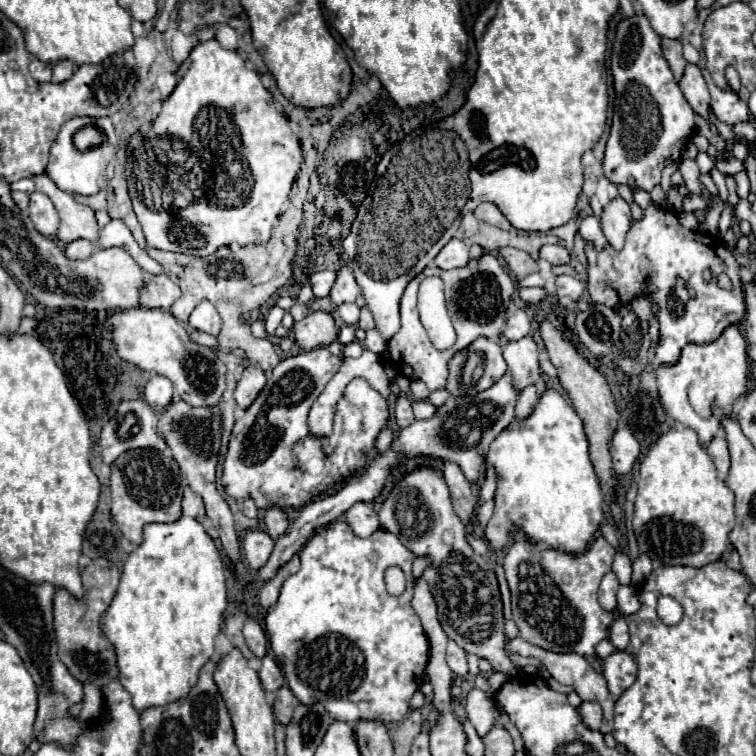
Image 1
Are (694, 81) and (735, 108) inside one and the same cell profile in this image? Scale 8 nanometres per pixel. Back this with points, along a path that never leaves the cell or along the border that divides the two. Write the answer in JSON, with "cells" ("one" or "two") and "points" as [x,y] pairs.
{"cells":"two","points":[[697,64],[701,68],[702,74],[704,75],[704,80],[706,81],[711,96],[712,110]]}

